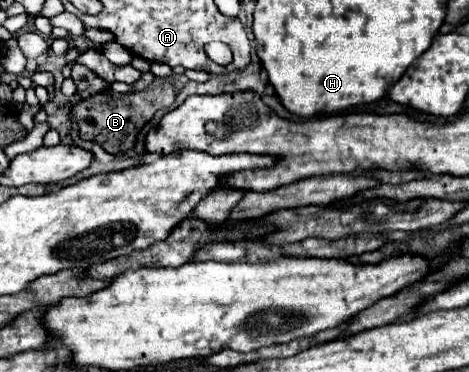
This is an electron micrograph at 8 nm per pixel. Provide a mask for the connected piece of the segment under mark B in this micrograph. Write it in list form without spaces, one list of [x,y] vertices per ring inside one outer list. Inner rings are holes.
[[[156,77],[140,93],[120,95],[120,93],[114,93],[114,91],[108,89],[108,91],[102,91],[100,95],[92,95],[92,99],[86,99],[84,103],[72,105],[72,121],[78,125],[80,139],[94,141],[100,147],[104,147],[108,153],[116,155],[116,153],[122,153],[122,151],[130,149],[134,145],[140,129],[152,119],[152,115],[158,109],[170,107],[174,103],[174,97],[176,95],[174,95],[172,85],[166,79]]]

